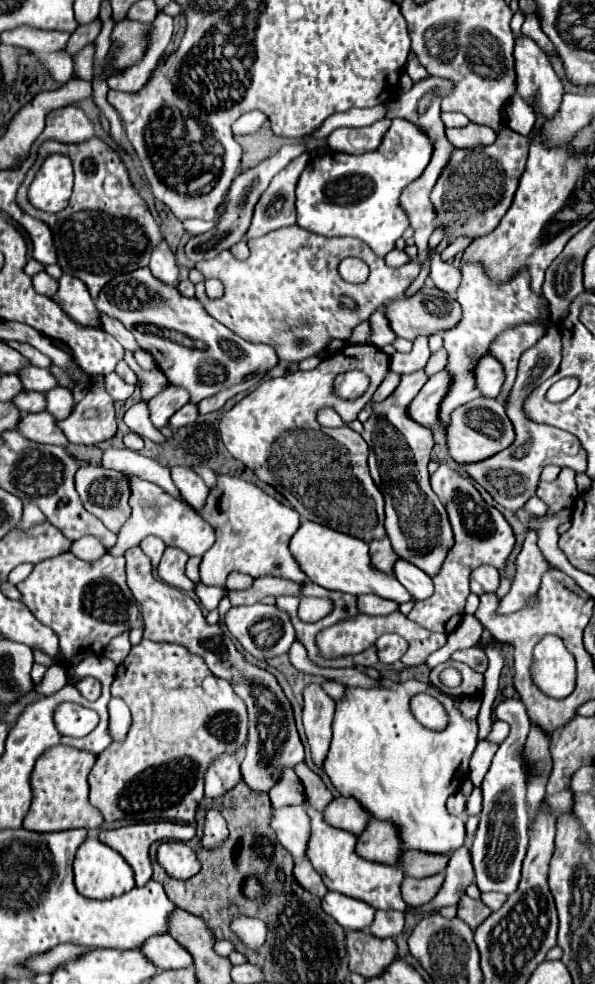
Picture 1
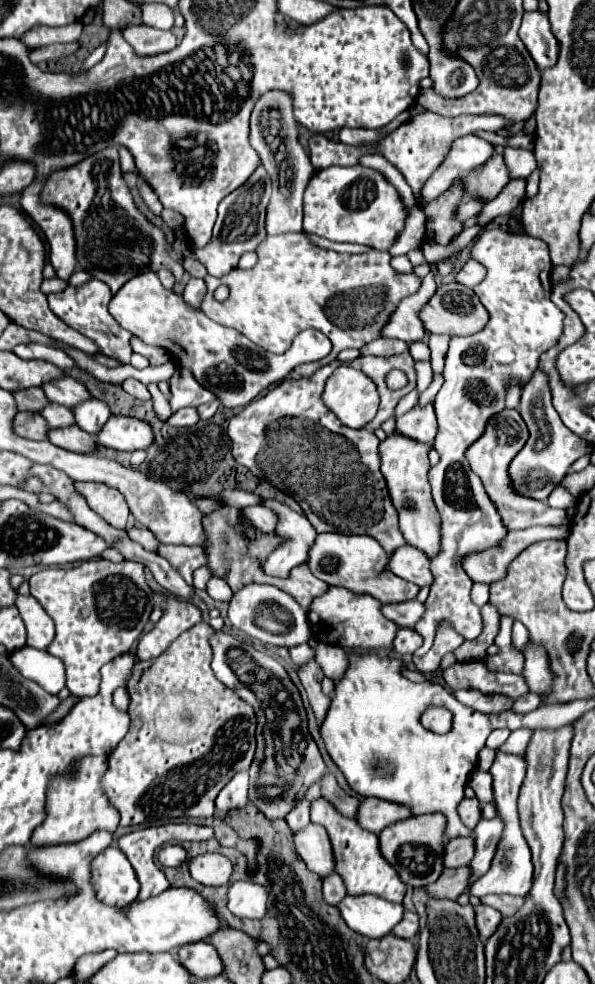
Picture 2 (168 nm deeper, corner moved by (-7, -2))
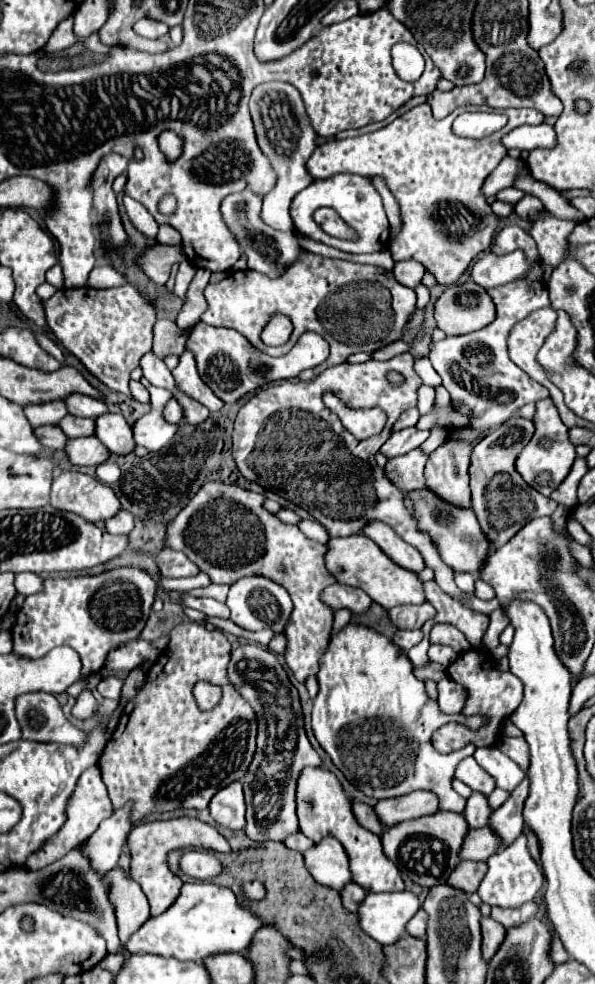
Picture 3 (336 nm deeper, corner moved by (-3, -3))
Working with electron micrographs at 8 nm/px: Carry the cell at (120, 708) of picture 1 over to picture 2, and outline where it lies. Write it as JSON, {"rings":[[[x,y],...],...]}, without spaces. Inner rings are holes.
{"rings":[[[117,687],[117,691],[113,693],[113,703],[115,703],[117,709],[127,711],[127,707],[129,707],[129,695],[127,695],[125,687]]]}

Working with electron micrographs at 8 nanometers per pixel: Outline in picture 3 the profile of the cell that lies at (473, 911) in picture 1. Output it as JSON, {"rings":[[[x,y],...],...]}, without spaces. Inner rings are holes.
{"rings":[[[481,918],[481,950],[483,950],[483,958],[489,960],[489,956],[493,956],[493,948],[497,948],[497,944],[501,944],[501,940],[505,938],[505,928],[501,924],[497,924],[493,918]]]}

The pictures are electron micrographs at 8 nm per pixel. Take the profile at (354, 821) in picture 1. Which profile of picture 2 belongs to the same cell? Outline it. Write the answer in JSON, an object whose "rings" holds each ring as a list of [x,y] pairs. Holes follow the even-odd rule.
{"rings":[[[369,797],[361,803],[359,813],[357,813],[357,821],[363,829],[367,829],[371,833],[381,833],[391,823],[397,823],[397,821],[407,819],[411,815],[413,813],[409,811],[409,807],[405,807],[401,803],[391,803],[391,801]]]}

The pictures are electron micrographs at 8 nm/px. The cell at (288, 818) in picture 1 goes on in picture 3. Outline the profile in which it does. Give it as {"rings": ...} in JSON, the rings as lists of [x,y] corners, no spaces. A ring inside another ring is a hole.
{"rings":[[[333,836],[323,838],[319,844],[309,848],[309,852],[305,852],[305,868],[309,868],[309,874],[319,884],[335,890],[341,890],[343,884],[351,880],[345,850]]]}

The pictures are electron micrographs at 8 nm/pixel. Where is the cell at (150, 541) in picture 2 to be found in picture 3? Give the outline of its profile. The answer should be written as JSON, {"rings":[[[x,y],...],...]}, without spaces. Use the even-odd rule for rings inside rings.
{"rings":[[[121,510],[117,516],[113,516],[113,520],[107,520],[105,526],[111,534],[131,534],[135,528],[135,518],[129,512]]]}

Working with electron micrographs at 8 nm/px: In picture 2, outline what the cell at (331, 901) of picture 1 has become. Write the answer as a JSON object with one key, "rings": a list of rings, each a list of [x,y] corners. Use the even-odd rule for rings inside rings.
{"rings":[[[347,895],[339,903],[341,917],[345,923],[363,937],[379,939],[393,931],[393,927],[403,919],[405,907],[401,903],[391,903],[377,895]]]}

